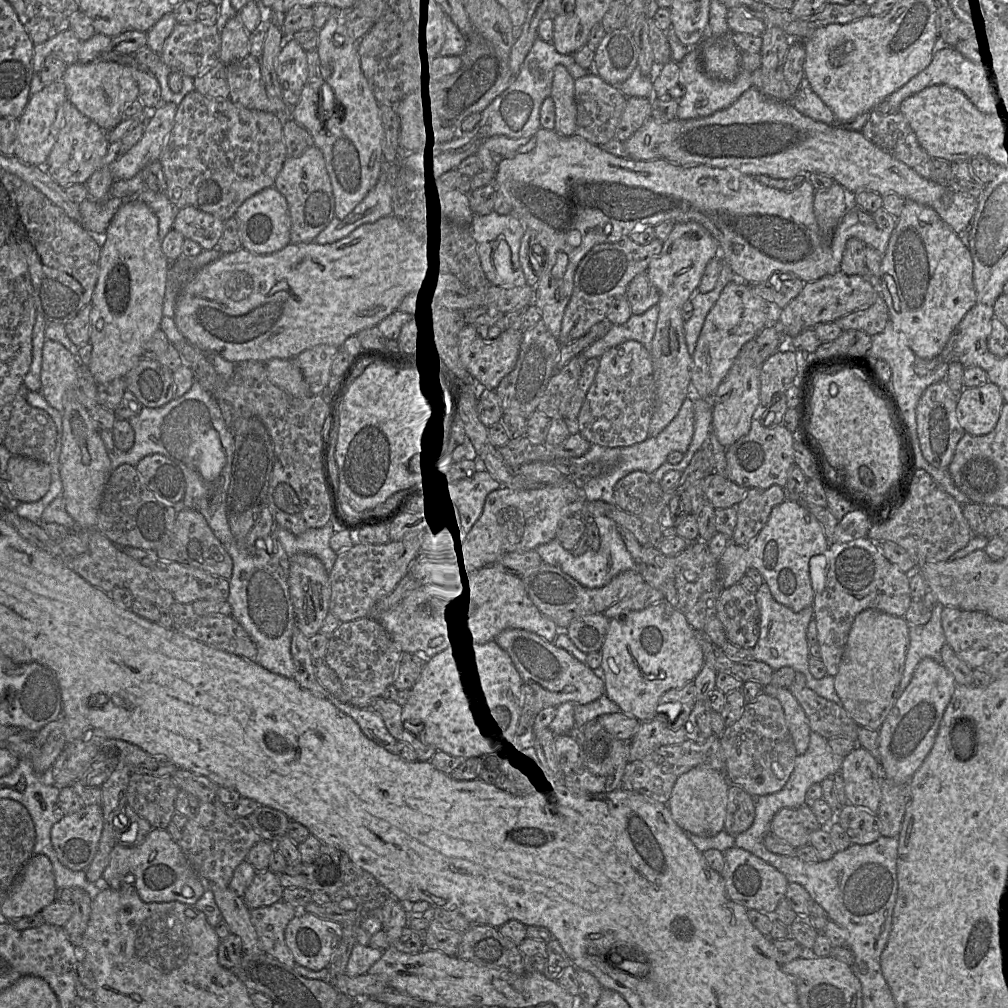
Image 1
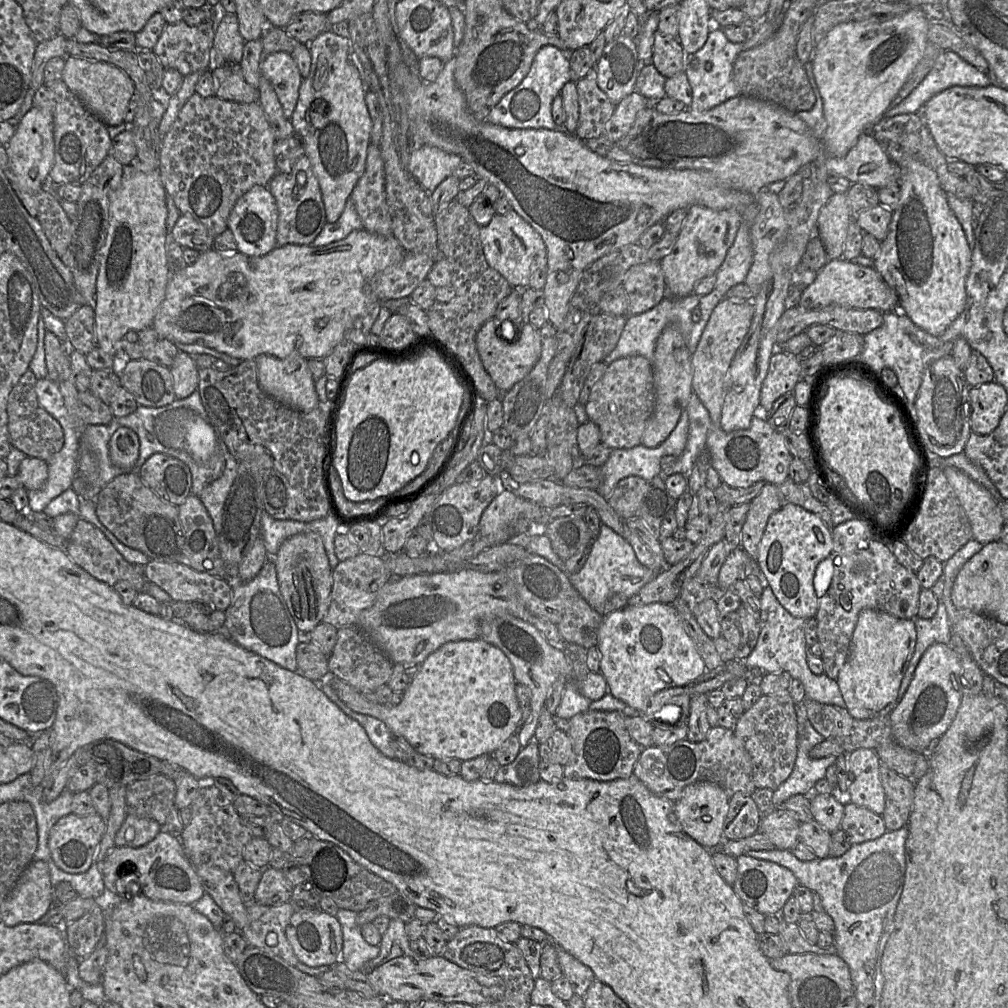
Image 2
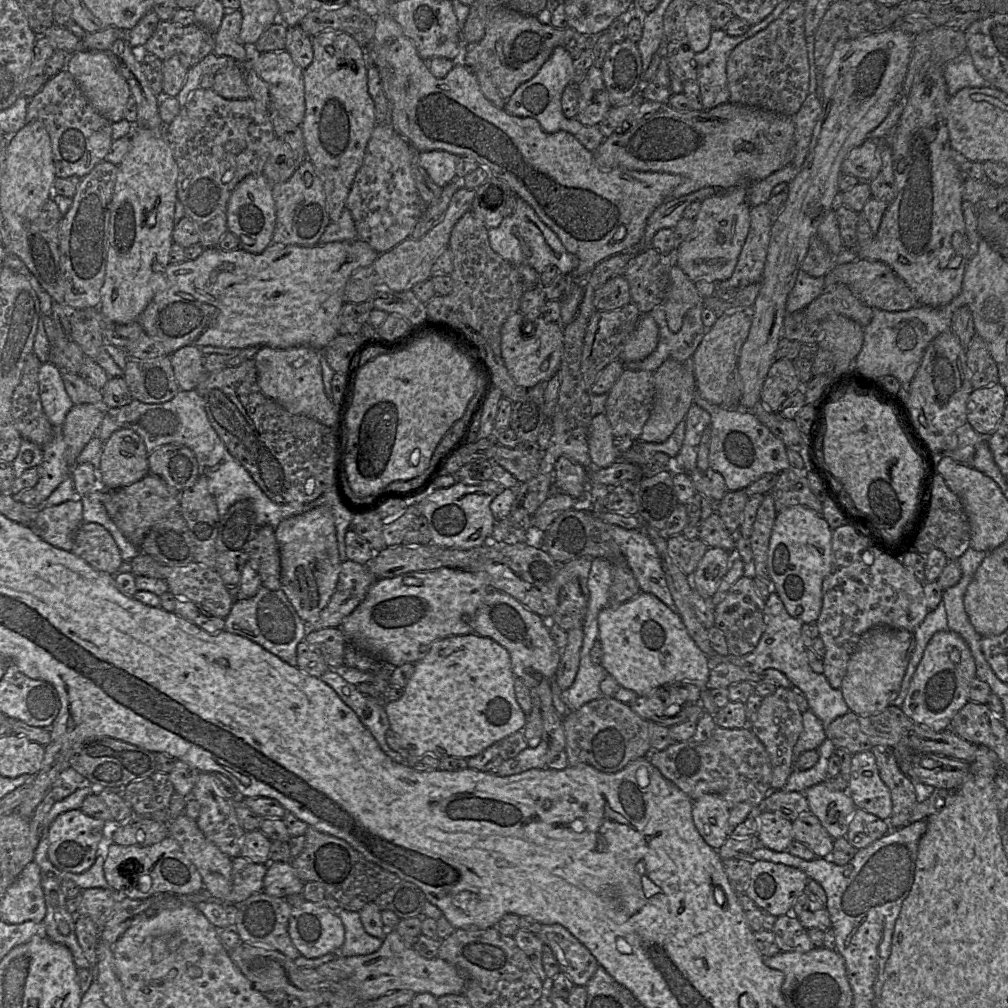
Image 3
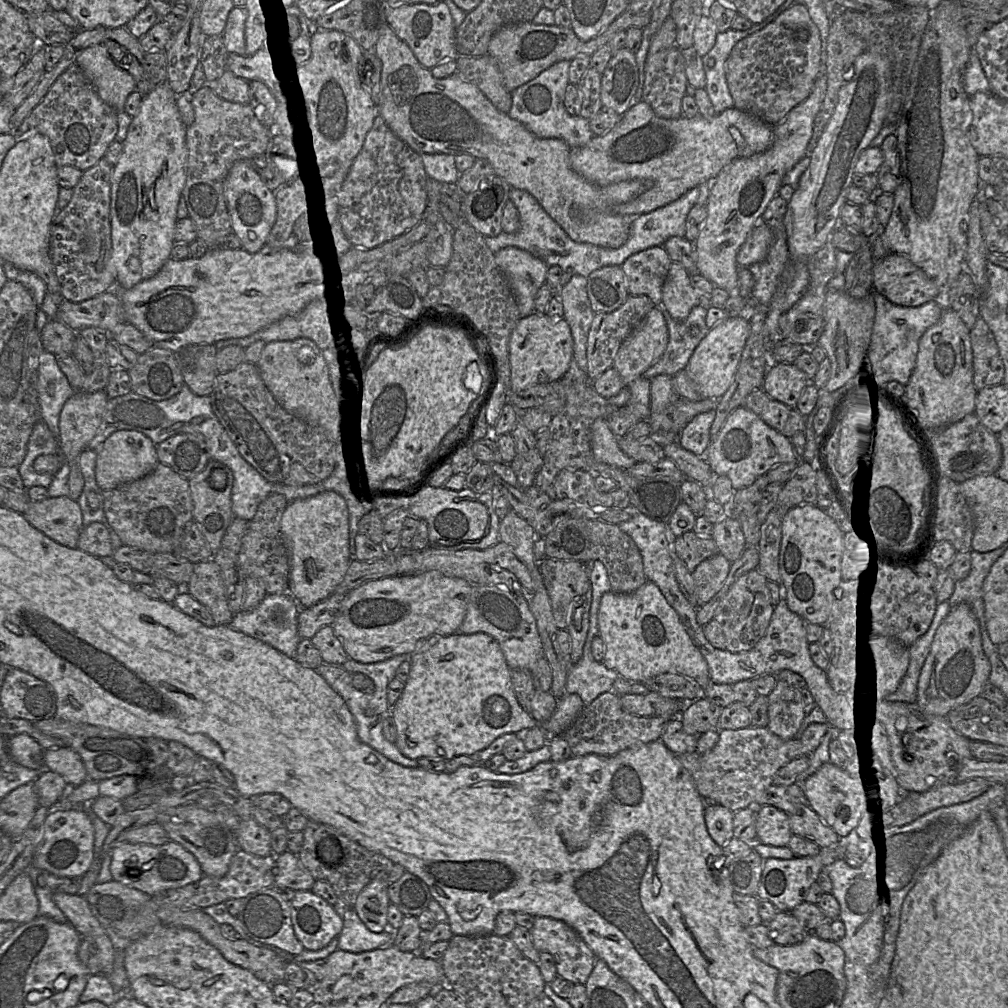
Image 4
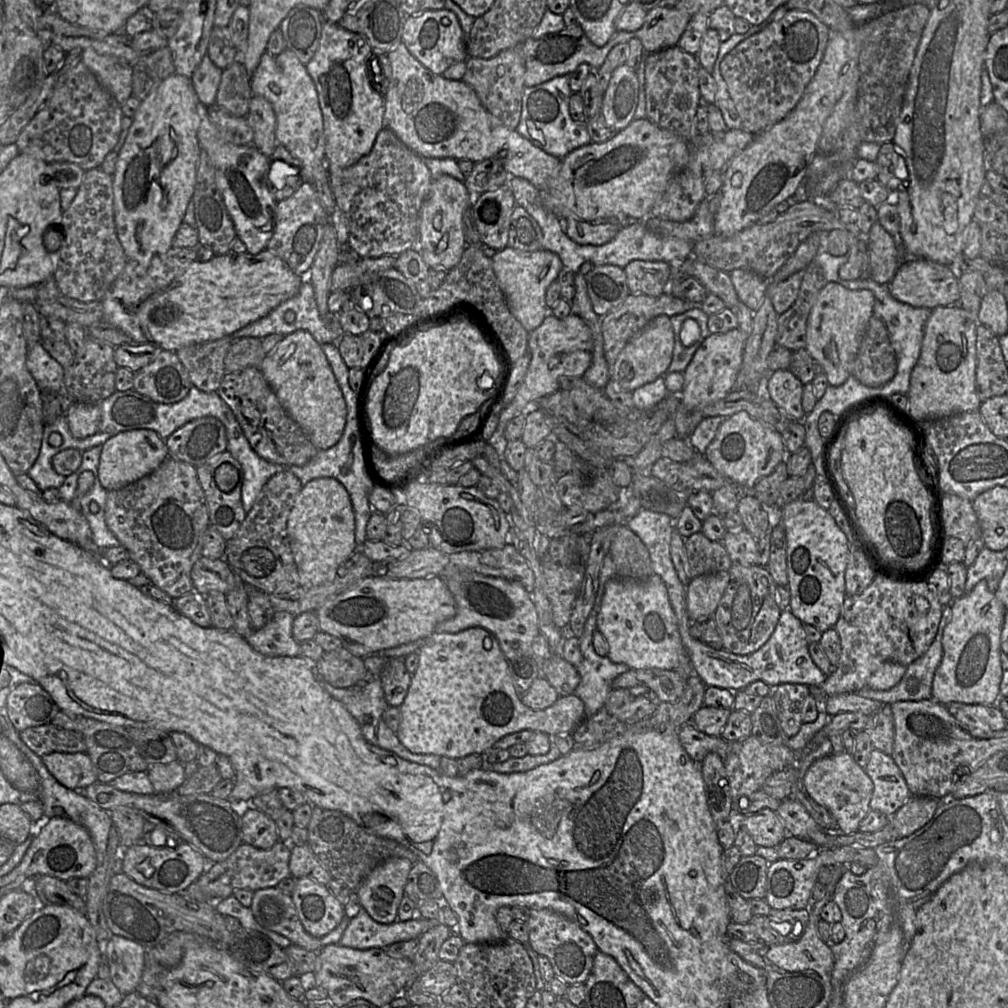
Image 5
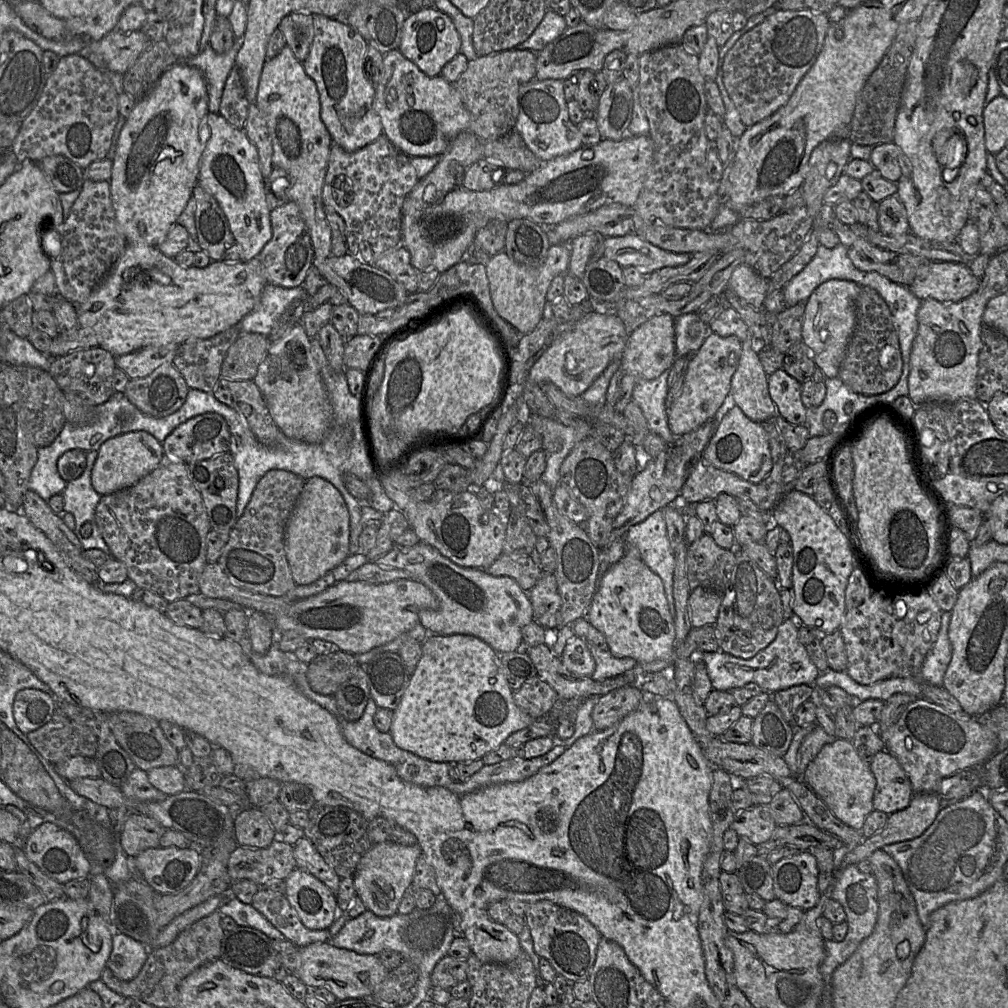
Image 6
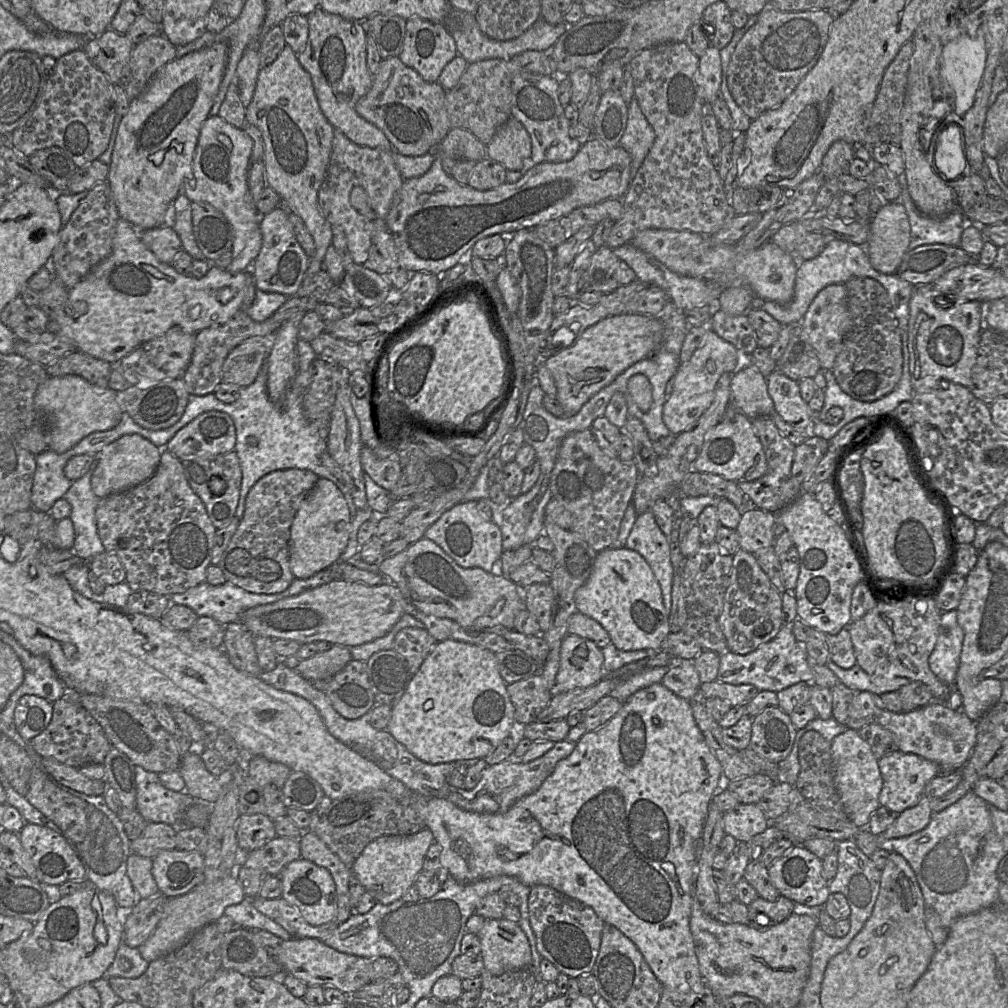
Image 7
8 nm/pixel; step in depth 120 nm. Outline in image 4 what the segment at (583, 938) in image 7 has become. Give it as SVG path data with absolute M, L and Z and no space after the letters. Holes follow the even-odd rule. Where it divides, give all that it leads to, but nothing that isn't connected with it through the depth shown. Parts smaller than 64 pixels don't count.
M535 916L534 924L529 932L534 947L539 952L548 952L554 957L559 977L575 985L586 982L597 957L573 928L561 920Z

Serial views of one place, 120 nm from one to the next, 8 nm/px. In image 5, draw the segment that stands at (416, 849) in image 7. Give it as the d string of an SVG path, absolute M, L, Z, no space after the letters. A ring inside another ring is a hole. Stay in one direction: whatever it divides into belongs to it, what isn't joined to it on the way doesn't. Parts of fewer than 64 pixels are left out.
M391 857L378 864L356 889L362 908L374 921L390 924L397 920L411 866L408 859Z

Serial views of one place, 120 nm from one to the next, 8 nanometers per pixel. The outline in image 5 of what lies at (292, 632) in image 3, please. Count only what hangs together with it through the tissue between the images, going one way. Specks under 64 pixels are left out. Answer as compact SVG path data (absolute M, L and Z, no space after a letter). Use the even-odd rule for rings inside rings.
M277 611L263 628L253 630L246 640L262 655L297 657L300 655L301 644L292 634L295 617L289 612Z

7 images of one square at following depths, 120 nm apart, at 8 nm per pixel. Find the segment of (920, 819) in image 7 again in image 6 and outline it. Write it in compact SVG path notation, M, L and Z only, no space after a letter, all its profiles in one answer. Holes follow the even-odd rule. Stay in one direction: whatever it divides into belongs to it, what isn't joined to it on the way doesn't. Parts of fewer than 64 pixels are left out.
M915 794L907 808L889 815L881 831L850 848L842 861L842 868L857 865L886 845L921 836L942 809L941 801L936 794Z

